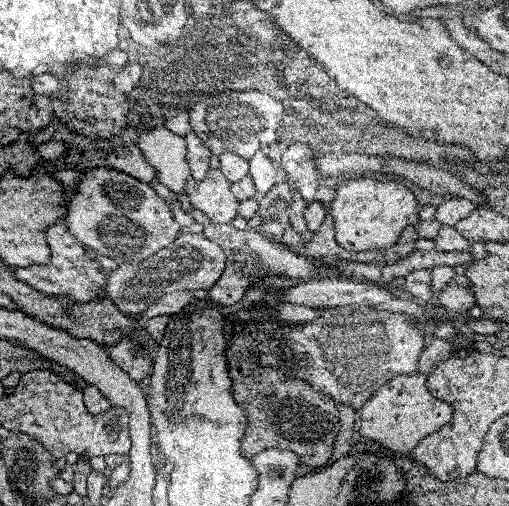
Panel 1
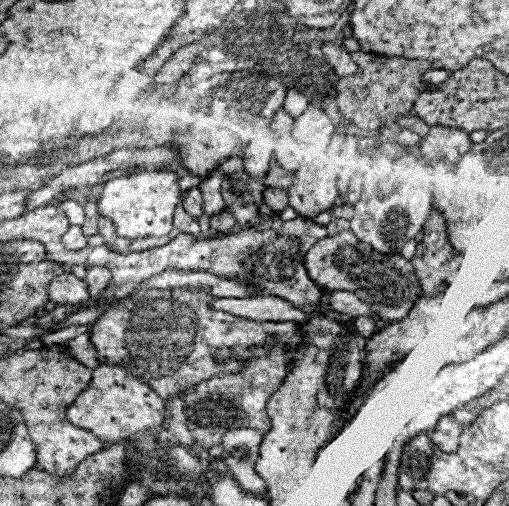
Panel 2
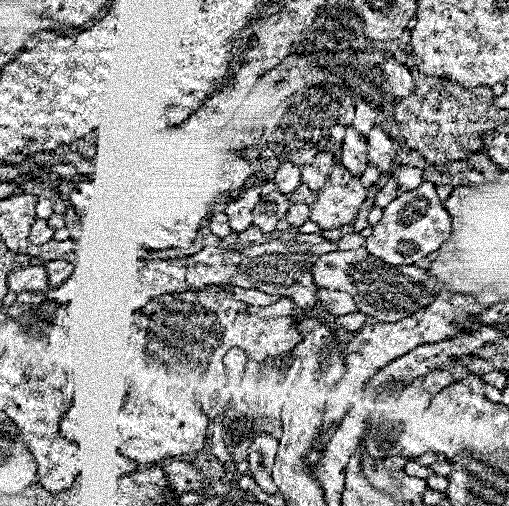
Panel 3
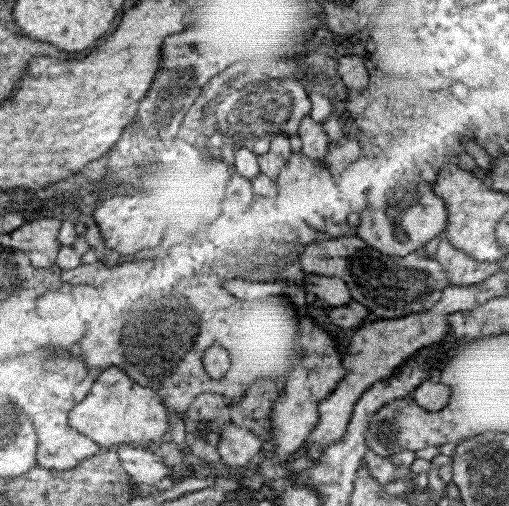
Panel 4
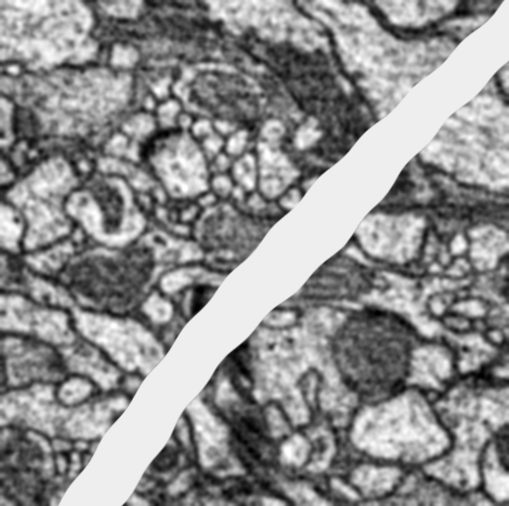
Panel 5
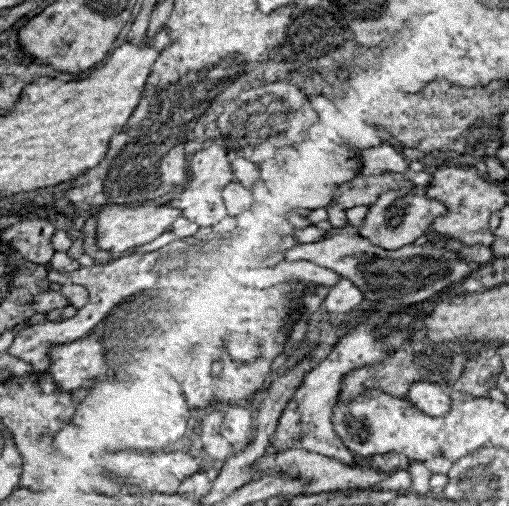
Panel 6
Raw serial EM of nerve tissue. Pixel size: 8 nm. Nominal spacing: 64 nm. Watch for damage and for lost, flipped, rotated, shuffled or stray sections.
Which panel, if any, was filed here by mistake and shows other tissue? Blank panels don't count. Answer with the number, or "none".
none

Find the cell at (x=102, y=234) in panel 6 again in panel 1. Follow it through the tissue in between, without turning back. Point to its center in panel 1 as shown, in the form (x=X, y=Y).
(x=369, y=216)

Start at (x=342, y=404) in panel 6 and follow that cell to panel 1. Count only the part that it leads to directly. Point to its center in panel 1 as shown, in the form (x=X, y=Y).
(x=55, y=413)

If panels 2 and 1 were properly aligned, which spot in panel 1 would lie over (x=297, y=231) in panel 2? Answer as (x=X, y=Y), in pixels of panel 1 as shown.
(x=232, y=237)

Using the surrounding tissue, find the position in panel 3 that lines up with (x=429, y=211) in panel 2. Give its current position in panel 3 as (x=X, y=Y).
(x=447, y=238)

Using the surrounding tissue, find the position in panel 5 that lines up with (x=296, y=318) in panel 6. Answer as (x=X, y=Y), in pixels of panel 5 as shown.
(x=236, y=358)

